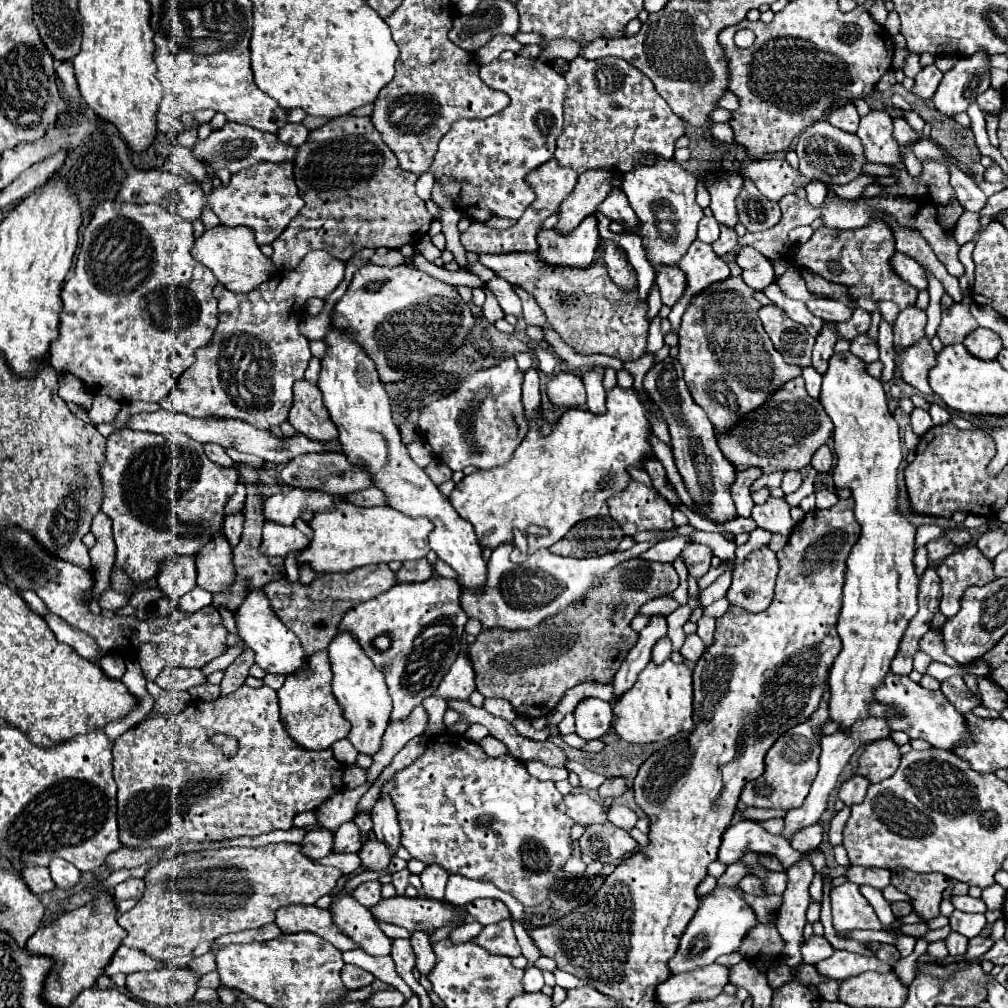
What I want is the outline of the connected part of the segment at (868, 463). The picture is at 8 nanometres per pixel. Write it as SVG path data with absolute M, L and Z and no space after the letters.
M851 352L833 354L829 368L823 374L823 386L819 400L833 420L835 432L835 454L837 462L833 466L833 480L837 488L851 488L855 500L855 518L861 526L861 536L853 546L847 558L847 580L843 586L843 608L837 622L837 632L843 640L843 648L835 658L829 670L829 718L839 724L841 732L847 732L857 720L869 718L869 704L877 686L885 682L885 676L891 670L891 660L895 658L901 638L909 626L909 620L917 614L917 592L919 580L913 566L913 544L915 544L915 526L901 518L895 510L897 506L897 468L901 464L901 434L895 418L887 406L887 394L883 384L867 374L865 362L857 360Z

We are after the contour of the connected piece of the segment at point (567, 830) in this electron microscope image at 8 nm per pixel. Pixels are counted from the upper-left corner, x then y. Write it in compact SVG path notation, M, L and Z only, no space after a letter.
M441 734L441 736L429 738L427 744L425 744L425 754L421 758L417 758L411 766L395 772L395 776L383 786L383 792L391 794L395 806L397 806L399 826L401 826L401 844L409 850L409 854L413 858L417 858L425 864L439 864L451 874L461 874L461 876L467 876L467 878L473 878L473 880L491 880L499 890L509 892L523 906L535 906L535 904L543 904L547 900L549 888L563 876L563 866L573 854L571 828L575 826L575 822L569 820L569 816L565 816L563 812L557 812L557 804L561 802L563 796L557 792L555 784L553 782L541 782L541 780L533 778L527 772L525 764L521 764L519 760L515 760L511 756L499 756L499 758L487 756L481 750L479 744L465 740L463 736L457 736L457 734Z

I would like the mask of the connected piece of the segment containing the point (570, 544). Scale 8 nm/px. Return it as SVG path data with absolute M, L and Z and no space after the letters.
M593 518L575 526L567 538L561 538L549 550L561 556L575 556L575 558L589 558L601 556L605 552L613 552L617 544L623 540L621 526L611 518Z

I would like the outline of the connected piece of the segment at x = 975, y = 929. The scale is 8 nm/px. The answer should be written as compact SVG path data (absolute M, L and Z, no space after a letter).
M955 910L949 916L949 926L951 930L963 934L965 938L975 938L985 926L985 914L967 914L967 912Z

